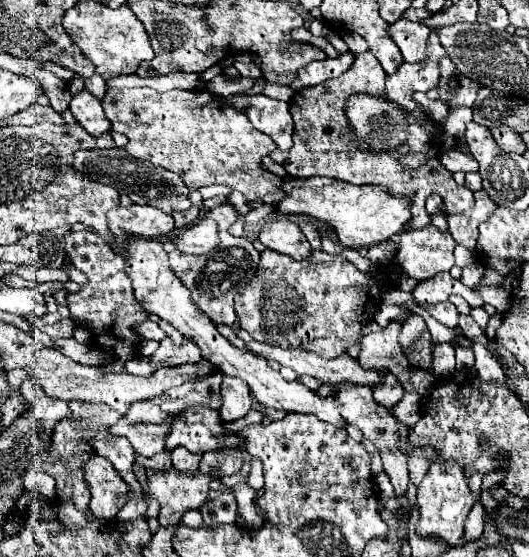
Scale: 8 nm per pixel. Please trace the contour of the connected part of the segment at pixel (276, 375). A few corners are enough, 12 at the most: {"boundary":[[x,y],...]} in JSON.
{"boundary":[[124,242],[136,300],[168,320],[262,406],[346,418],[334,396],[288,382],[198,312],[160,242]]}

